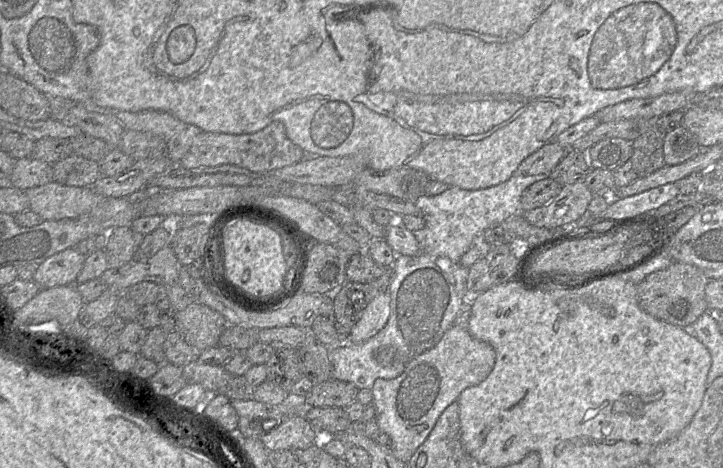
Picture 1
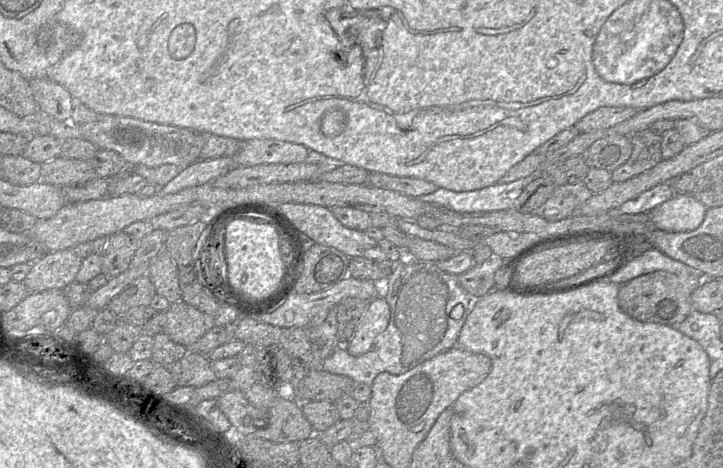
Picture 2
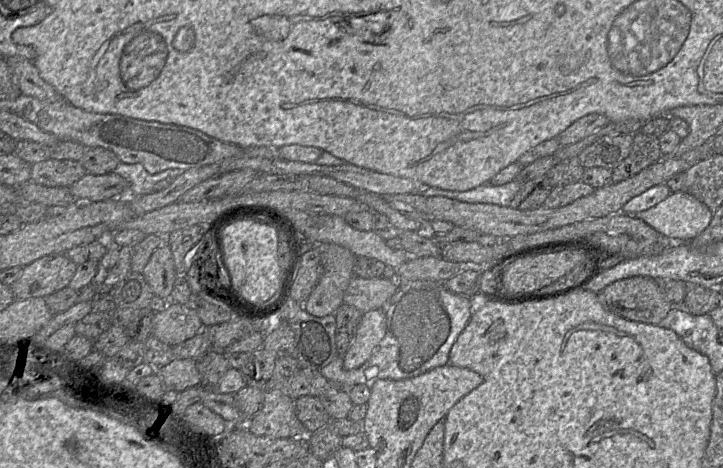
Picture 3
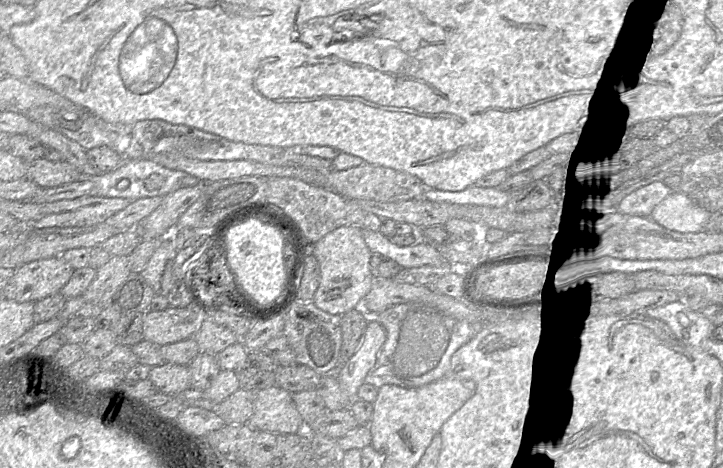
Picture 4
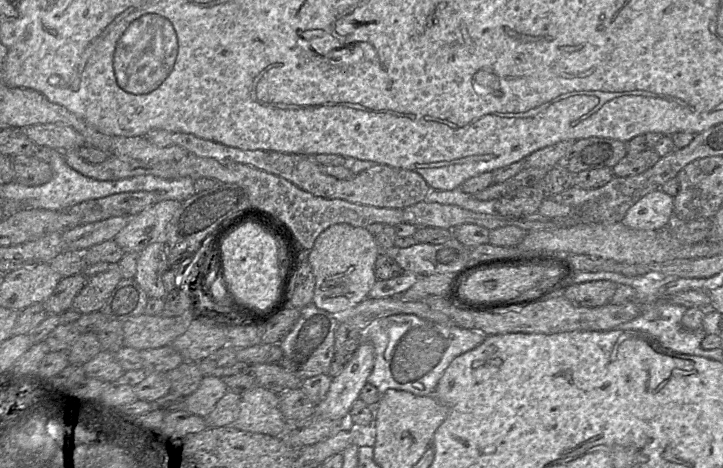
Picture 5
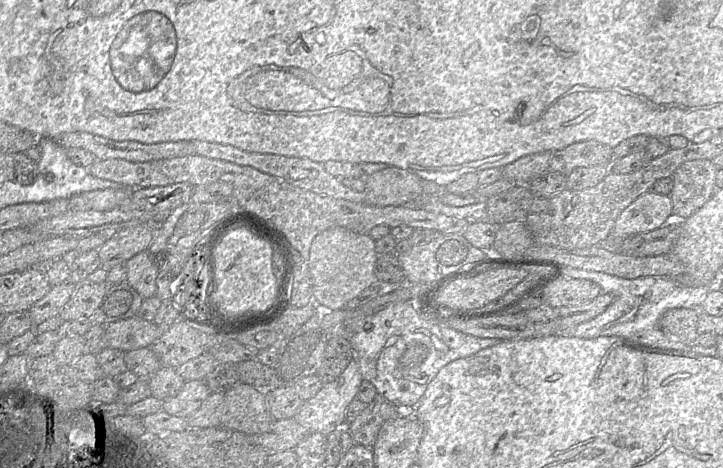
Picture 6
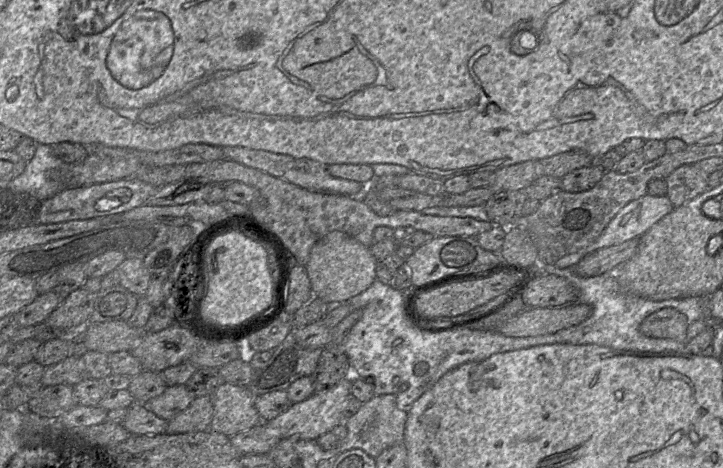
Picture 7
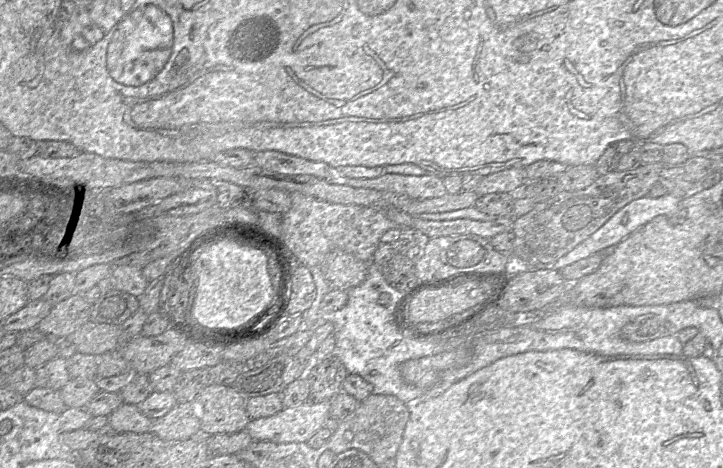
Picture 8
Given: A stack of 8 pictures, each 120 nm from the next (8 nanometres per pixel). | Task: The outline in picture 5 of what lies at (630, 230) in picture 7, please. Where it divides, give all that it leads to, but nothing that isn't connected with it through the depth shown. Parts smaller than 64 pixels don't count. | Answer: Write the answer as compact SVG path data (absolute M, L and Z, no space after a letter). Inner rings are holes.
M656 189L630 207L621 222L639 230L665 229L674 222L674 198Z

